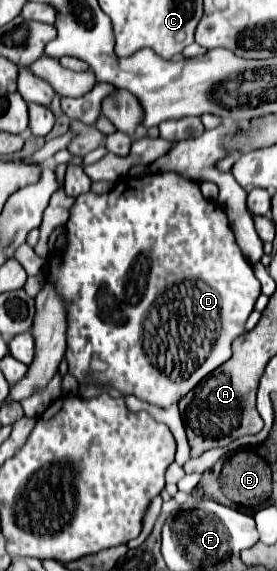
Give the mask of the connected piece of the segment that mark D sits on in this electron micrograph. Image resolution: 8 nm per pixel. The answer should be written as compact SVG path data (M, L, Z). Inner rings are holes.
M151 173L143 177L131 177L131 175L121 177L109 193L79 195L71 207L71 217L65 225L65 231L67 231L65 245L55 253L55 257L49 255L47 259L49 263L47 279L53 281L53 289L65 301L65 313L67 313L65 359L69 363L69 373L81 385L99 381L101 385L111 385L123 395L135 395L141 401L147 401L151 405L165 409L173 403L179 403L179 399L183 399L205 375L215 371L219 365L223 365L231 357L231 343L235 337L245 333L245 321L249 313L253 311L257 297L261 295L261 285L255 279L249 261L241 255L241 249L235 243L225 209L219 203L205 199L201 195L199 183L185 179L177 173Z

